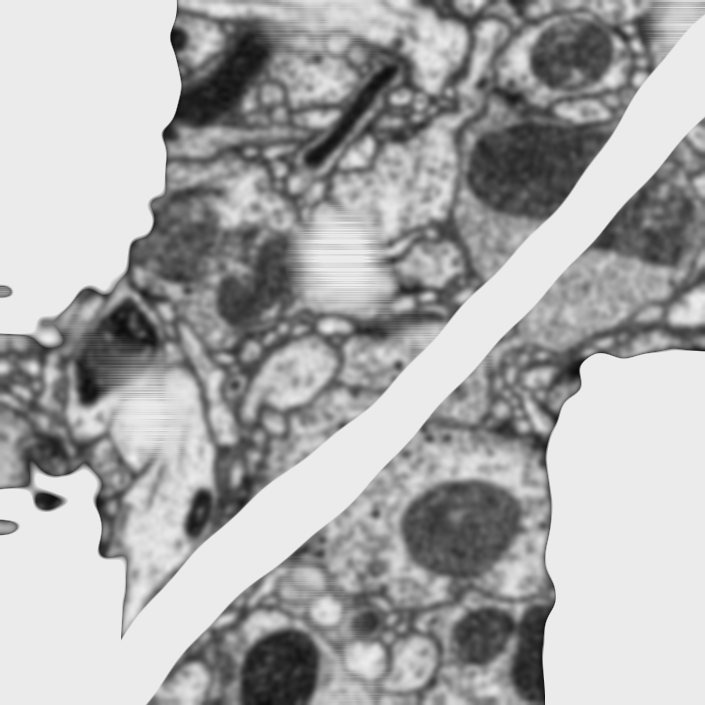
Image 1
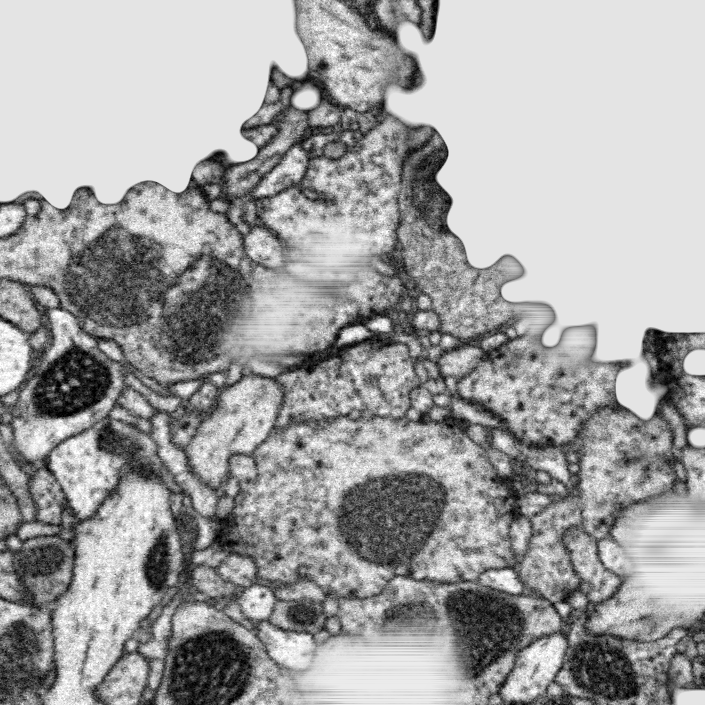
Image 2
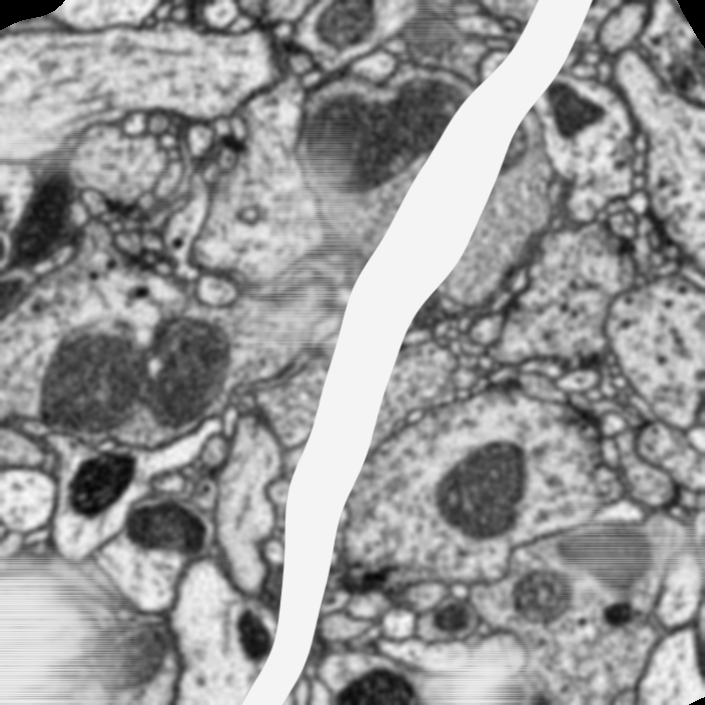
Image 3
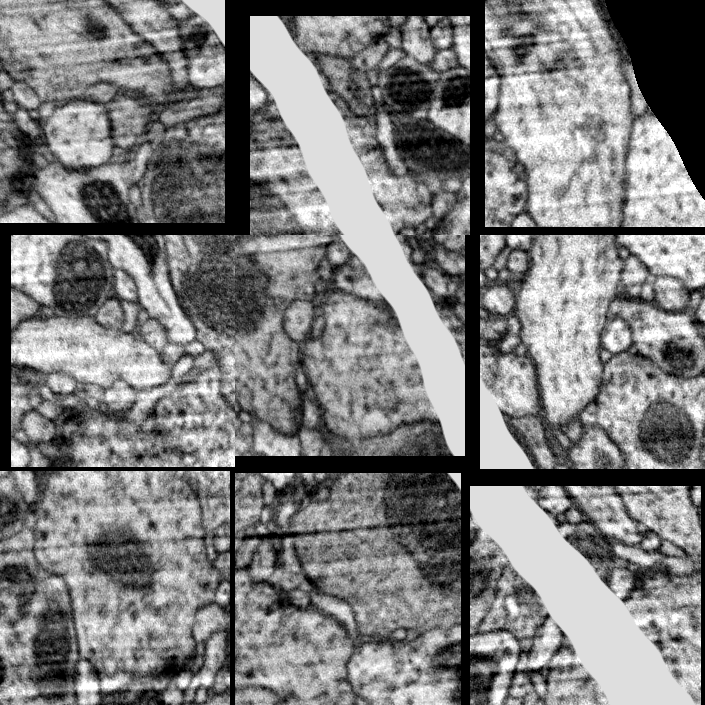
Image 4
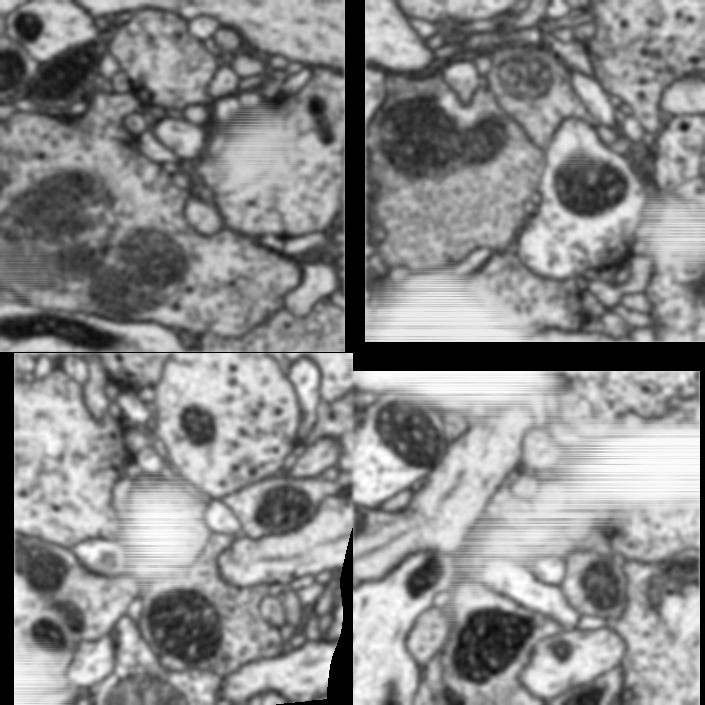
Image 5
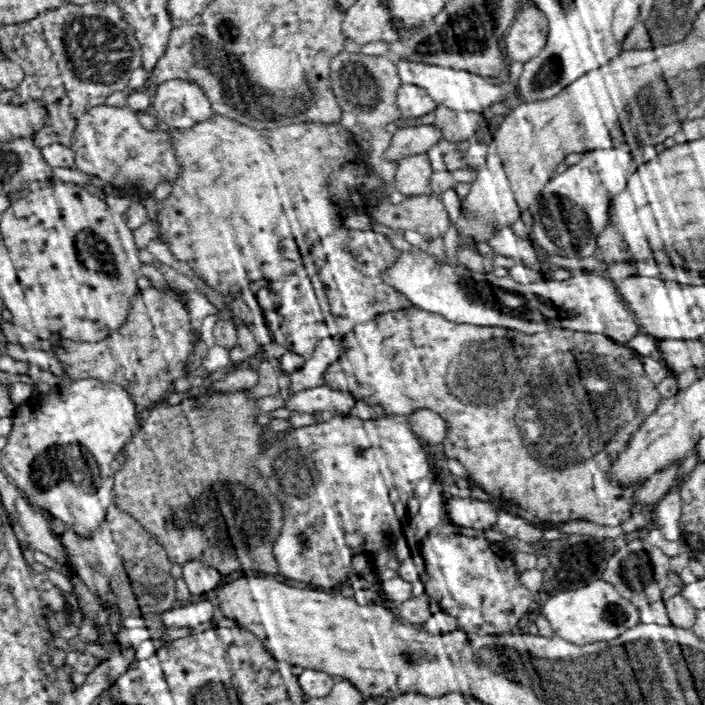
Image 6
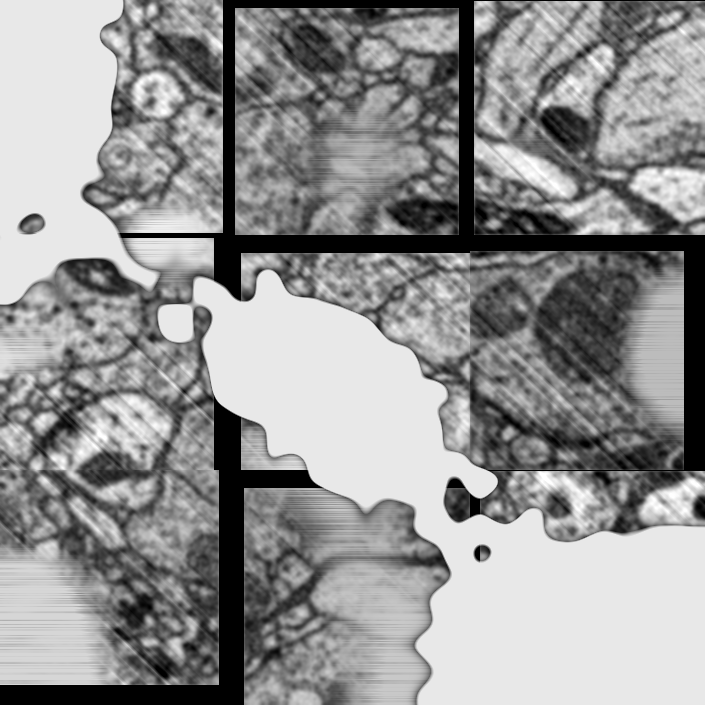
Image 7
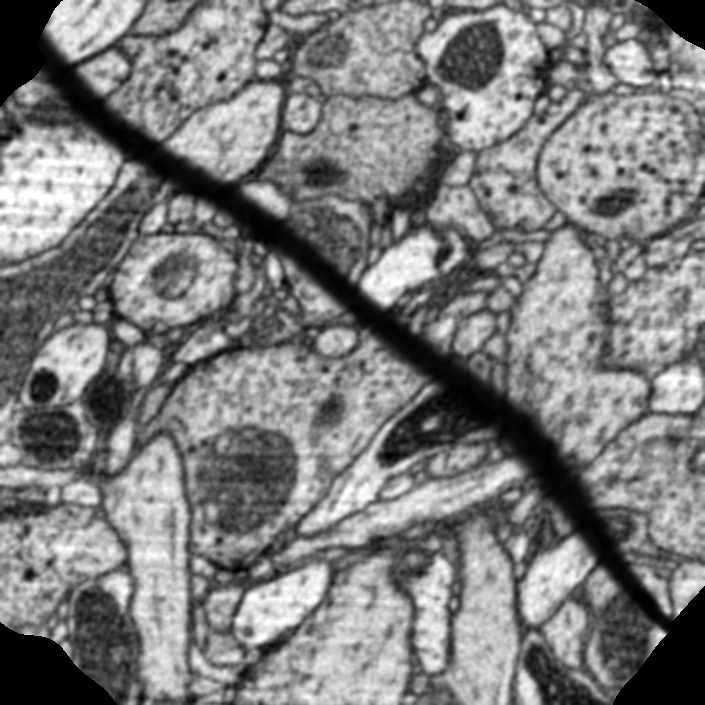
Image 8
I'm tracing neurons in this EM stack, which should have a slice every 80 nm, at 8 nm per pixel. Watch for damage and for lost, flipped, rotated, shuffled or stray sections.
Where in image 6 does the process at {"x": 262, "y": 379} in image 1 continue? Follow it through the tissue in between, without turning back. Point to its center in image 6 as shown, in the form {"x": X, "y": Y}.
{"x": 644, "y": 95}

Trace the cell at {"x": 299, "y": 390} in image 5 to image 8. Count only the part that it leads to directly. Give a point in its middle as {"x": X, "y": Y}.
{"x": 630, "y": 60}

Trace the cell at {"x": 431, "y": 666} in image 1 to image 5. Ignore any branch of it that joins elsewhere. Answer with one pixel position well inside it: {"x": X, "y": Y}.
{"x": 574, "y": 658}

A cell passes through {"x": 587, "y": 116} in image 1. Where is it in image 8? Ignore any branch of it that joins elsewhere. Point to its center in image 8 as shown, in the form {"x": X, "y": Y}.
{"x": 302, "y": 113}

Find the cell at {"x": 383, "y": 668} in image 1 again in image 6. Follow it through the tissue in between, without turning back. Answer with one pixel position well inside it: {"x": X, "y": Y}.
{"x": 460, "y": 90}

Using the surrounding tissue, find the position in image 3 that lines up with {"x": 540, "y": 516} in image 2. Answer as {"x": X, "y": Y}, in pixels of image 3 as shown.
{"x": 617, "y": 434}

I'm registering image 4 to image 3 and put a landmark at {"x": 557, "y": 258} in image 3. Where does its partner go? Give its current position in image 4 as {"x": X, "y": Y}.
{"x": 322, "y": 642}

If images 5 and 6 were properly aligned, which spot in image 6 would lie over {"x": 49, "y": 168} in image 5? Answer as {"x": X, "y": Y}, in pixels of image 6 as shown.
{"x": 588, "y": 473}

